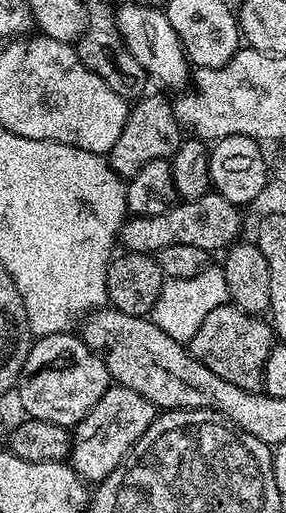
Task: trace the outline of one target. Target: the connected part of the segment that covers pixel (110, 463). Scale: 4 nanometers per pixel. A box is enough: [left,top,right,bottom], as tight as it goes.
[69,385,157,485]

